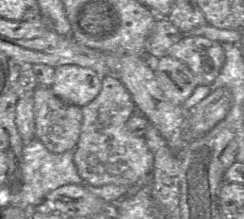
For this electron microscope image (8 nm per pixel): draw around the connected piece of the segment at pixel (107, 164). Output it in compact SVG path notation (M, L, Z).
M114 75L102 77L100 93L81 108L82 125L74 149L74 163L79 175L93 186L109 184L136 187L154 168L154 155L143 136L132 134L126 127L136 106L123 83Z

